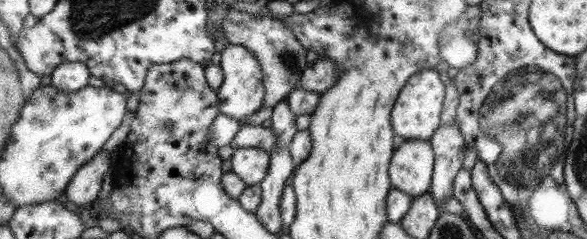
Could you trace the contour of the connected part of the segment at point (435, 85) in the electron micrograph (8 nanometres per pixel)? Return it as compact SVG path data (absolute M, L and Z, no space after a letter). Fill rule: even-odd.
M435 69L419 71L403 86L394 103L394 109L391 113L394 133L401 135L404 140L428 140L442 125L443 99L446 99L445 85L439 79L439 73L435 73Z

